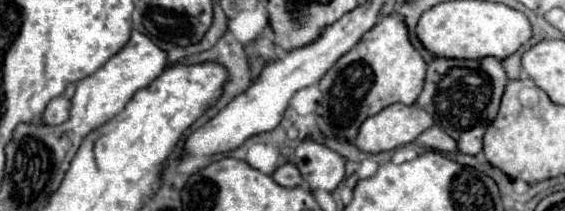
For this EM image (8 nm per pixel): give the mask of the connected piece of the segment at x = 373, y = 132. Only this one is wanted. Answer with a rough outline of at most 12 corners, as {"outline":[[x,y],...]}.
{"outline":[[393,103],[361,123],[365,153],[413,143],[431,125],[421,107]]}

